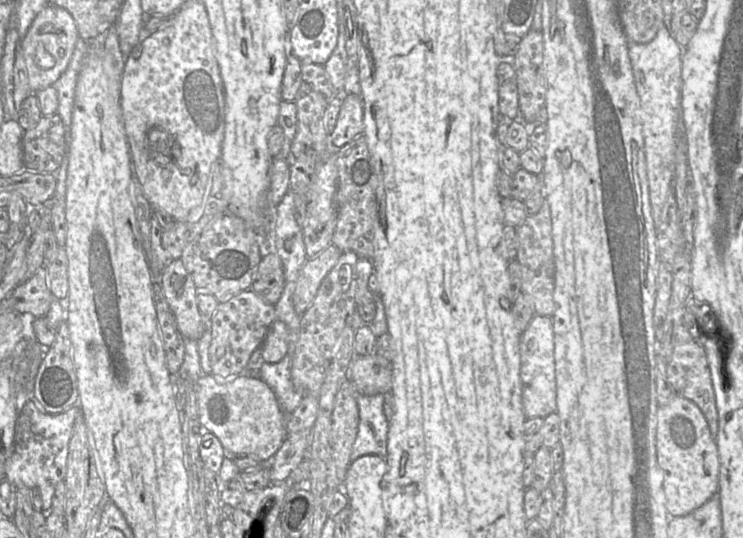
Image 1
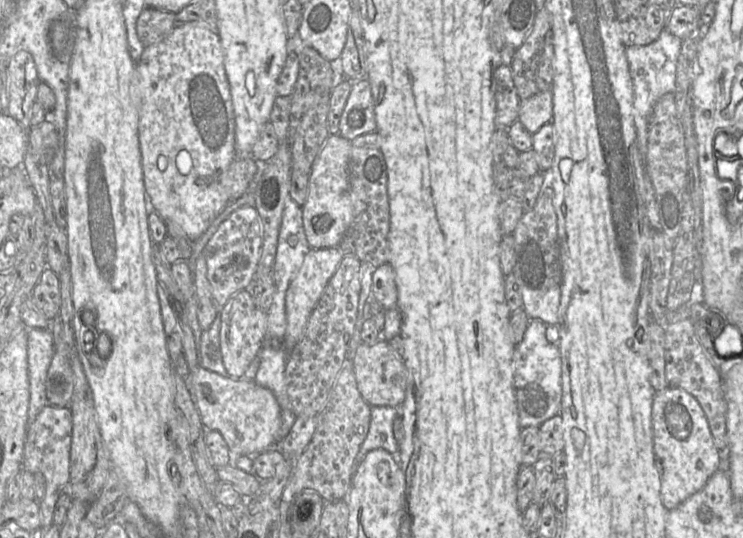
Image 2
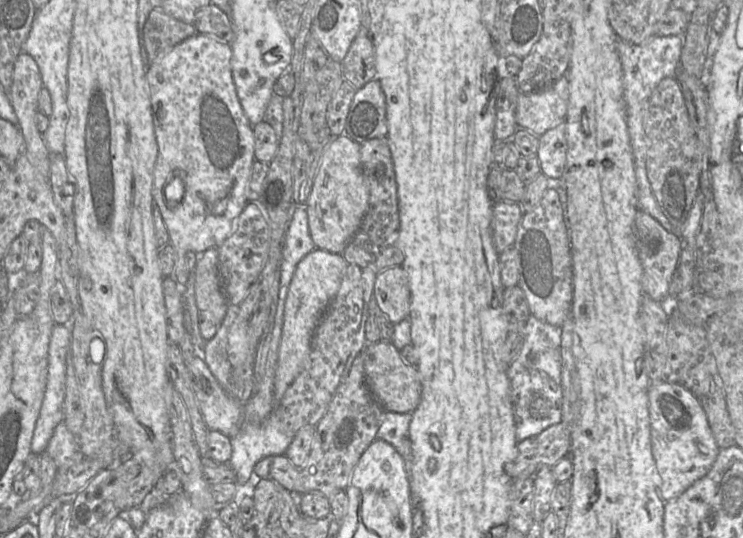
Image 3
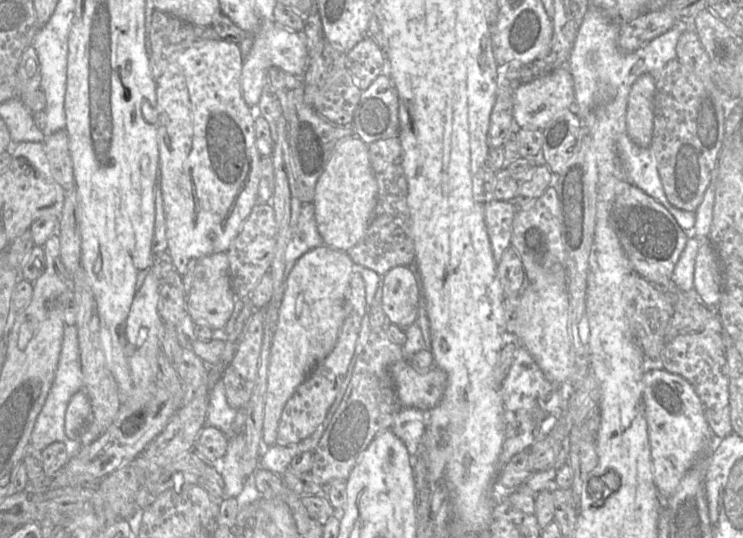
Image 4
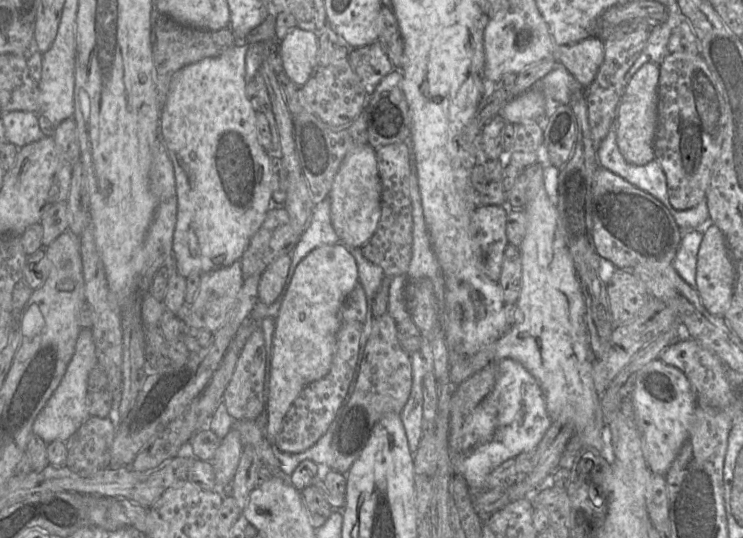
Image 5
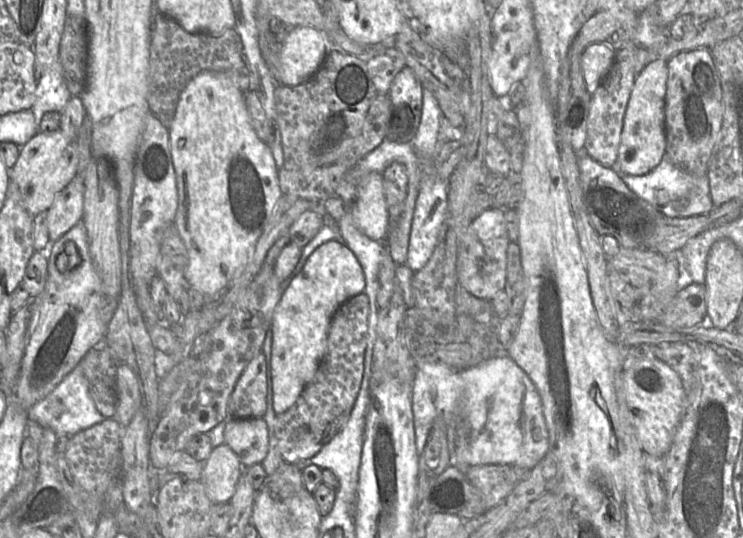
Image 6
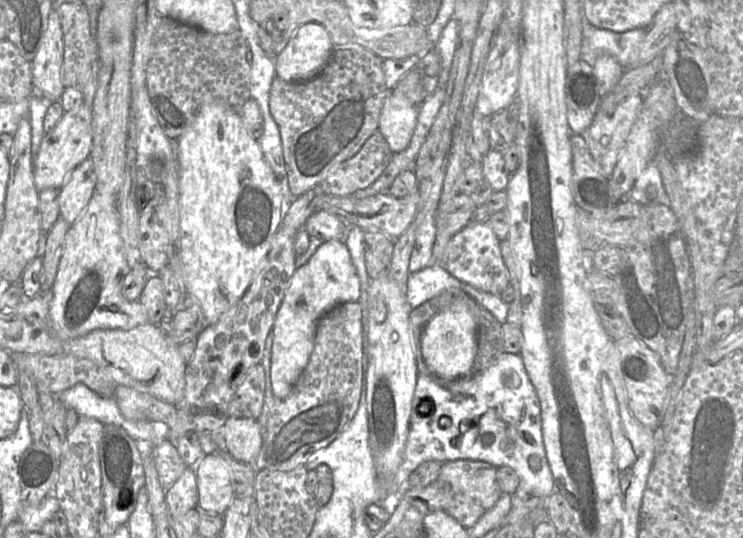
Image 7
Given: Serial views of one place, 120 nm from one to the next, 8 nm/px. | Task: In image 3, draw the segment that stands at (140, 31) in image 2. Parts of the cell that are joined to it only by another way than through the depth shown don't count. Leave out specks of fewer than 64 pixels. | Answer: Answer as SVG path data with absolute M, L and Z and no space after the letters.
M152 8L143 28L150 63L161 53L198 33L193 24L180 21L160 8Z

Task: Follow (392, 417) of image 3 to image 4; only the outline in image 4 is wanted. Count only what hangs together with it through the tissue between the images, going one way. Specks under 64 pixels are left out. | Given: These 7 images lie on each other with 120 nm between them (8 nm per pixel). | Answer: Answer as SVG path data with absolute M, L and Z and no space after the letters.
M403 407L390 427L405 444L409 454L416 455L427 425L427 411L414 407Z

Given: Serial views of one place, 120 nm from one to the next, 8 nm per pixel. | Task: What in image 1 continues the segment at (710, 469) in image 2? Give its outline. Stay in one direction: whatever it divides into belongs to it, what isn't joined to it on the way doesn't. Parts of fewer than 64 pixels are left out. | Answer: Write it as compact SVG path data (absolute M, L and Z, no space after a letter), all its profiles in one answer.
M678 394L668 404L658 406L656 418L657 465L663 474L665 507L669 518L684 516L717 494L720 470L717 446L701 409Z

